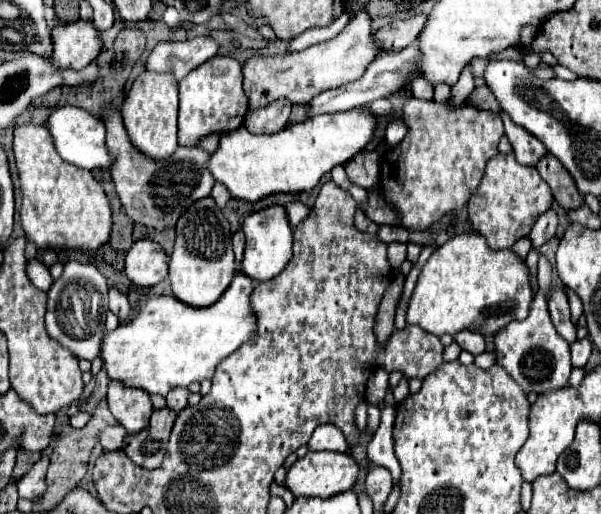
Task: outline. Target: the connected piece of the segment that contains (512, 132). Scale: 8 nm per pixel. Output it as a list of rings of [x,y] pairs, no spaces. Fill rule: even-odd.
[[[500,110],[500,118],[504,122],[504,130],[506,136],[512,142],[512,150],[516,154],[516,160],[528,166],[534,166],[548,150],[546,146],[542,146],[542,142],[538,142],[534,136],[526,134],[526,130],[522,130],[522,126],[514,126],[514,122],[510,122],[510,116]]]

